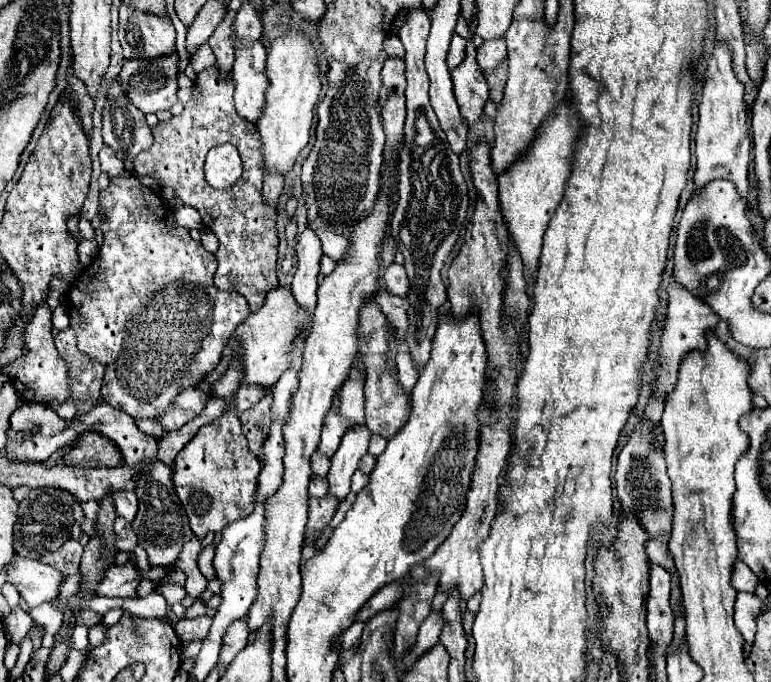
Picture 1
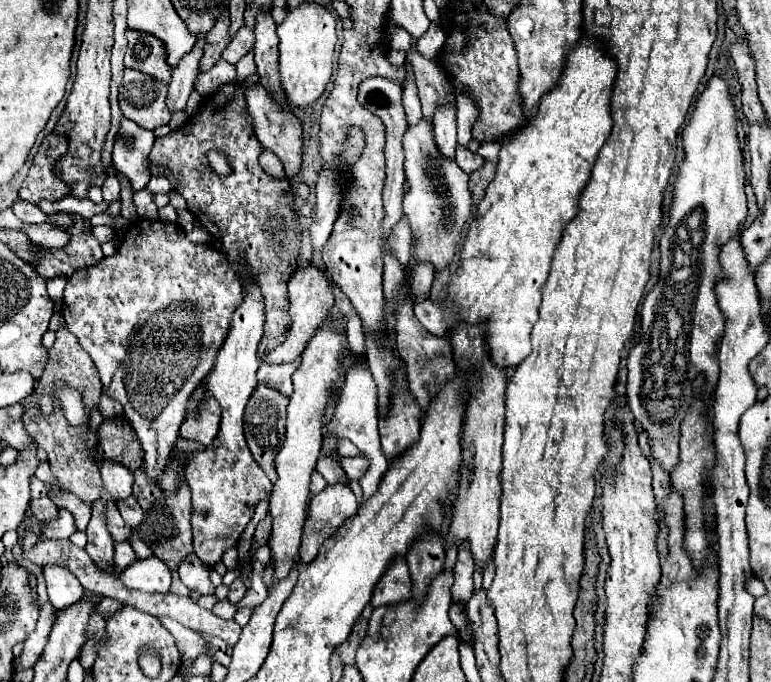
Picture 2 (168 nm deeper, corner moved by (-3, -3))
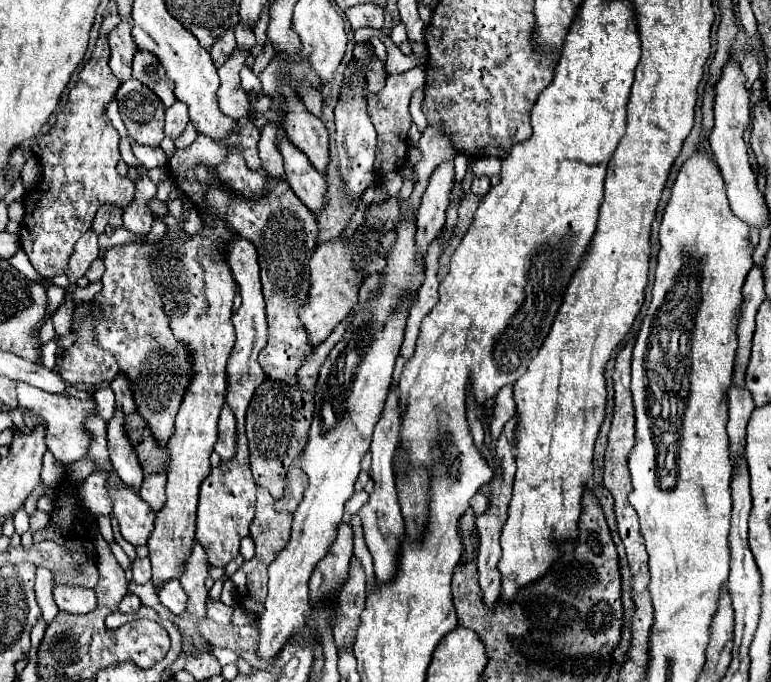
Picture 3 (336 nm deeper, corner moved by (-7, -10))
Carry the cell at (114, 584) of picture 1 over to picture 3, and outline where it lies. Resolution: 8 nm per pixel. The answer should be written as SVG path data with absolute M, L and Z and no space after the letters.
M176 579L166 583L166 585L162 585L162 587L158 587L156 593L158 593L162 605L166 605L174 615L184 613L188 599L186 599L186 593L184 593L184 589L180 587L180 583Z

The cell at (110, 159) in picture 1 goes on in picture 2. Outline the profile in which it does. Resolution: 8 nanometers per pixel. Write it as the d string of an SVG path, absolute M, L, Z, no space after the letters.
M110 168L106 172L106 180L102 184L102 194L104 194L106 202L114 202L120 196L120 176L114 168Z

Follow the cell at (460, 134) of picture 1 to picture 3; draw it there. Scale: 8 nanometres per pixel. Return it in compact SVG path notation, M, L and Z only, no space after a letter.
M476 177L472 179L472 193L478 197L478 199L484 199L486 193L490 189L490 179L488 177Z

